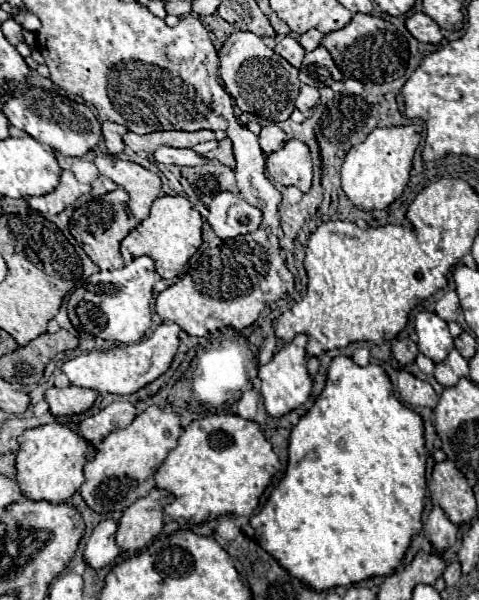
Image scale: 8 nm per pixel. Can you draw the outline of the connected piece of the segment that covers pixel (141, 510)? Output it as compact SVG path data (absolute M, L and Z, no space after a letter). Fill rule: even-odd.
M152 489L146 497L132 503L118 521L116 545L122 551L140 551L160 531L164 507L172 501L172 495L162 489Z

